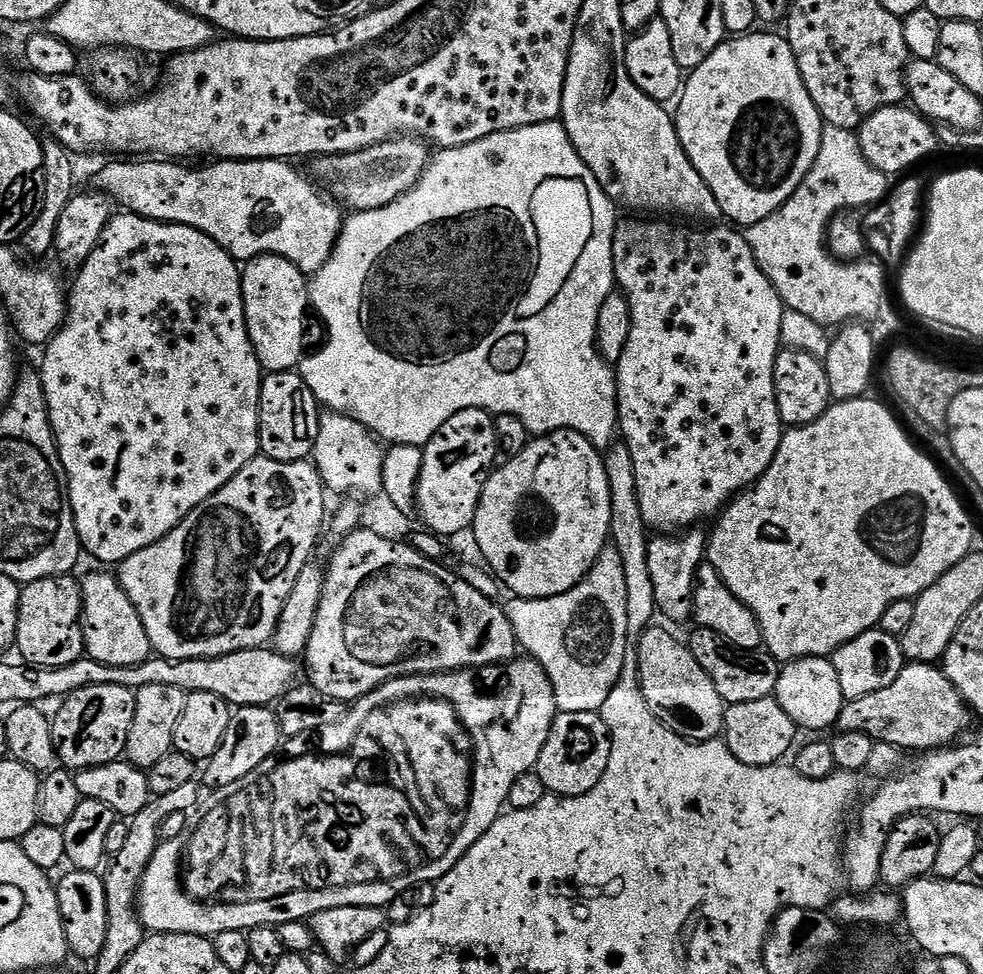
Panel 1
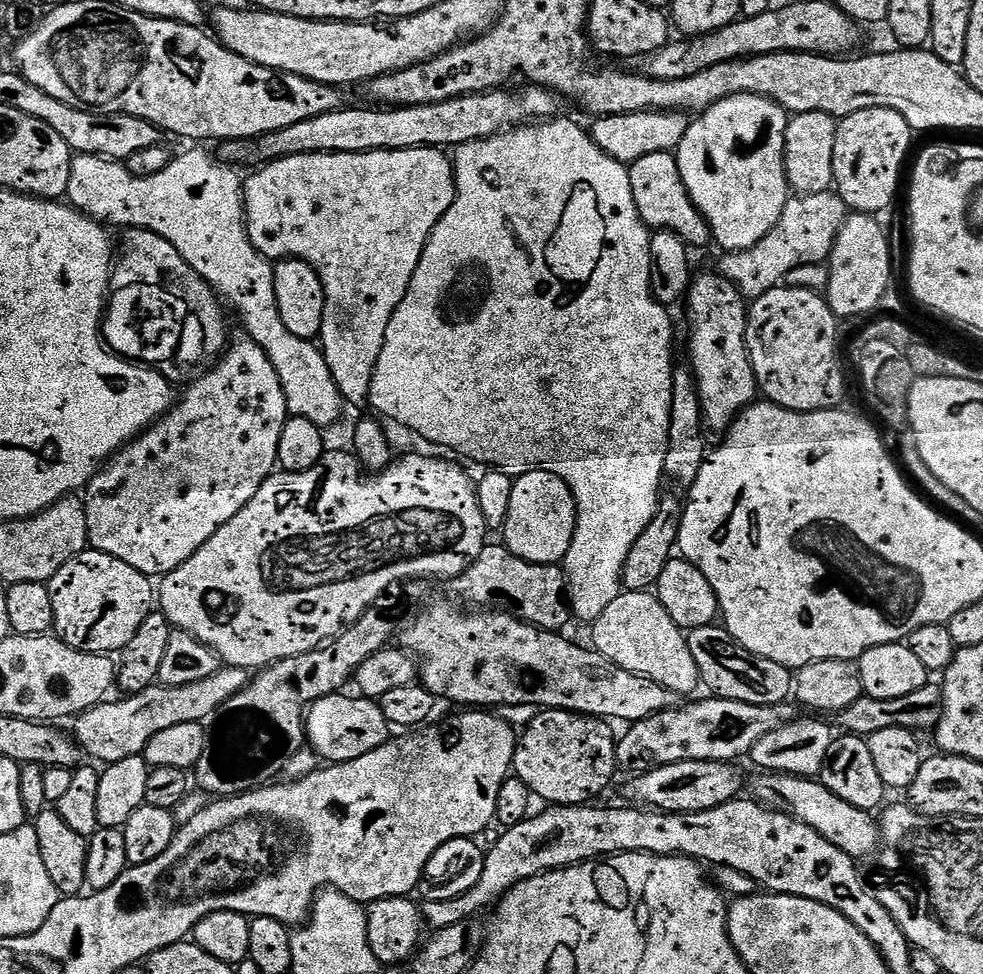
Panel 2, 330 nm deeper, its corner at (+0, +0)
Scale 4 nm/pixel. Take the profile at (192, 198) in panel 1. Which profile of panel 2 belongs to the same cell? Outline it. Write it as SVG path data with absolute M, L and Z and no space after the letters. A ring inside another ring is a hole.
M407 148L373 152L307 152L297 156L272 158L267 162L269 164L262 165L252 177L244 180L244 223L248 226L248 237L267 260L279 262L291 258L305 260L314 266L324 287L325 311L322 314L322 330L318 337L318 347L323 352L326 366L330 366L330 374L334 374L334 382L345 401L349 405L367 405L374 370L378 366L378 354L382 354L382 346L386 338L386 326L390 326L390 318L394 318L394 310L398 310L402 298L406 298L406 290L410 286L414 270L418 270L422 250L434 226L444 217L446 210L450 210L456 197L456 169L453 157L442 148Z

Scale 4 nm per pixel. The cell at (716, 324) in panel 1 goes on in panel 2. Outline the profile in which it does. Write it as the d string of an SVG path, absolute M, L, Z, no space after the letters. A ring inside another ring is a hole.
M704 272L701 276L699 273L688 289L686 305L688 320L692 323L688 356L692 359L690 367L700 392L705 429L709 433L724 434L732 427L732 421L757 399L758 385L744 341L748 321L746 301L736 285L725 276L712 272Z

